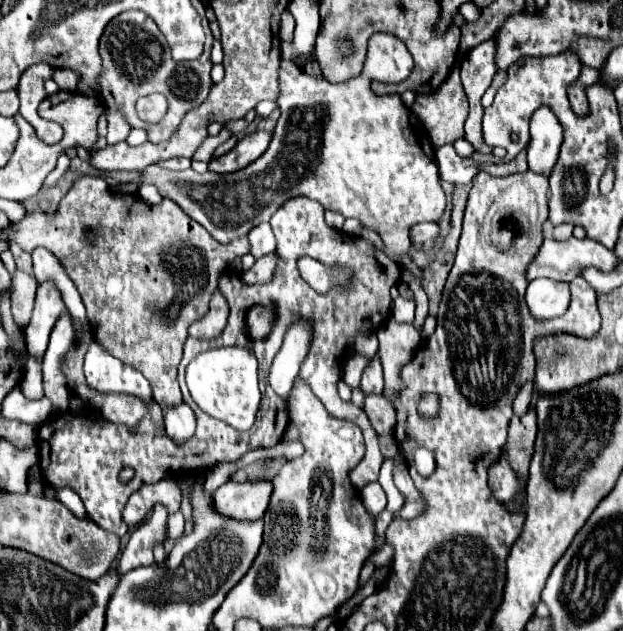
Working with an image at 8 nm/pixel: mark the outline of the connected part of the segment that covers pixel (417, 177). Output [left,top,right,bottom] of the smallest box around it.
[144,59,446,263]

